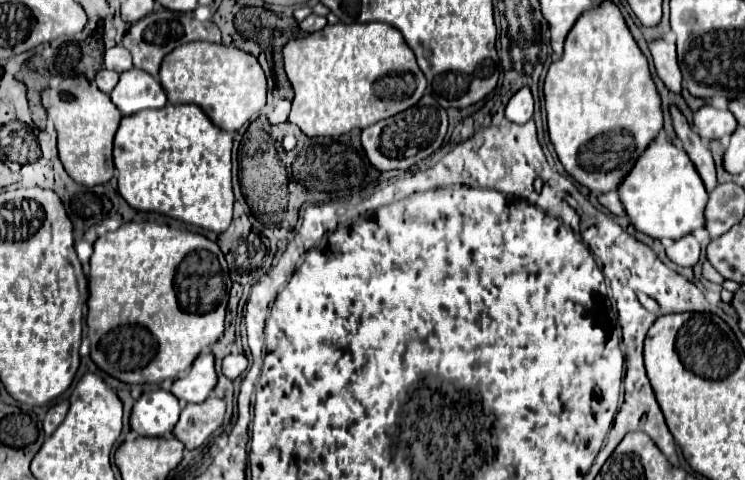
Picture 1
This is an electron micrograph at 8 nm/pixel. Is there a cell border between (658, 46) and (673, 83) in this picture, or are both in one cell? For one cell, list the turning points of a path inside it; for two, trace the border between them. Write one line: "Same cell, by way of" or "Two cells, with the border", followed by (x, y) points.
Same cell, by way of (669, 65)

